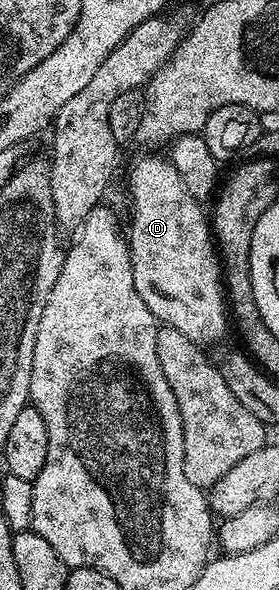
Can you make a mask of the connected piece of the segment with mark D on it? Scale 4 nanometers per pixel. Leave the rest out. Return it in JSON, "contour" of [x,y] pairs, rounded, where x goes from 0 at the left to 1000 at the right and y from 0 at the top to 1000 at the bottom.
{"contour":[[[588,263],[491,264],[462,278],[462,339],[477,344],[477,381],[455,386],[462,436],[498,505],[527,512],[527,525],[563,541],[566,551],[670,566],[685,580],[724,586],[778,583],[806,569],[814,507],[799,493],[799,454],[771,425],[756,380],[724,341],[703,339],[670,322],[642,288]]]}

